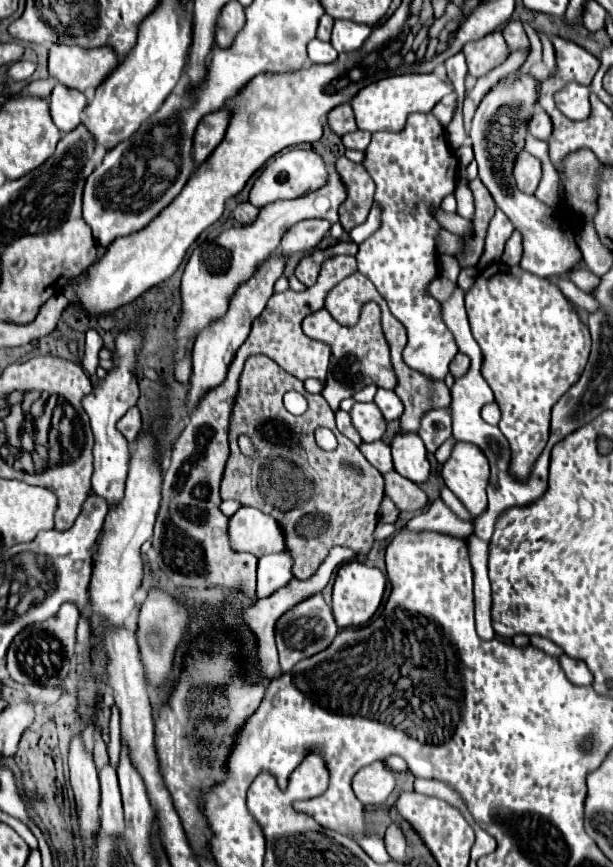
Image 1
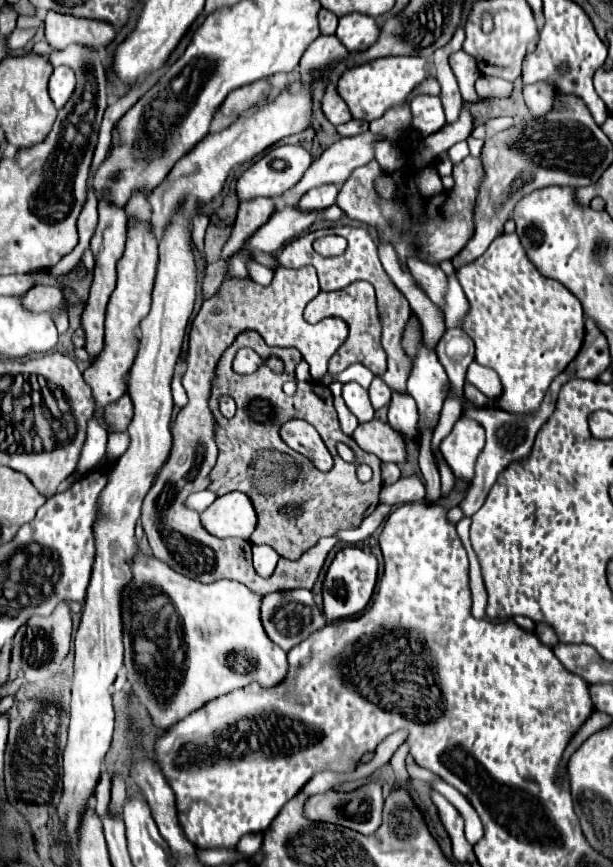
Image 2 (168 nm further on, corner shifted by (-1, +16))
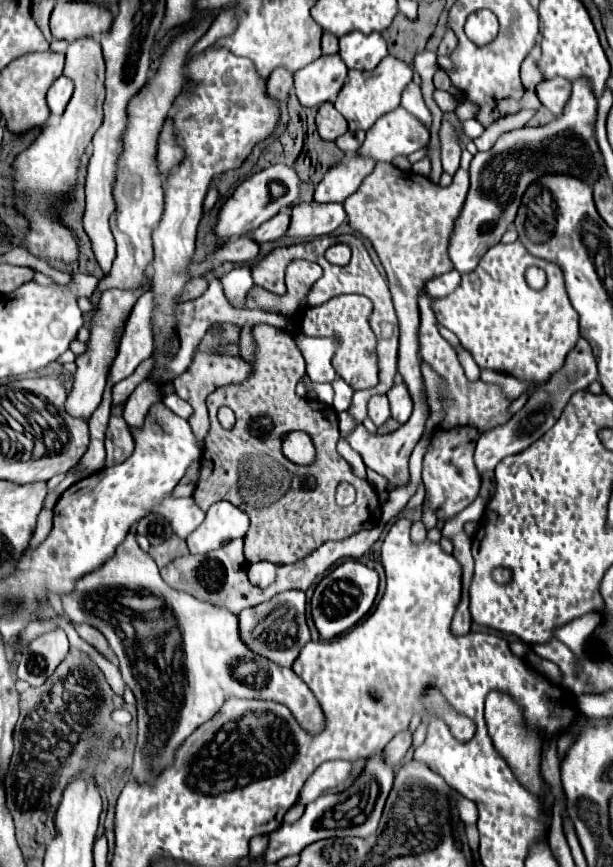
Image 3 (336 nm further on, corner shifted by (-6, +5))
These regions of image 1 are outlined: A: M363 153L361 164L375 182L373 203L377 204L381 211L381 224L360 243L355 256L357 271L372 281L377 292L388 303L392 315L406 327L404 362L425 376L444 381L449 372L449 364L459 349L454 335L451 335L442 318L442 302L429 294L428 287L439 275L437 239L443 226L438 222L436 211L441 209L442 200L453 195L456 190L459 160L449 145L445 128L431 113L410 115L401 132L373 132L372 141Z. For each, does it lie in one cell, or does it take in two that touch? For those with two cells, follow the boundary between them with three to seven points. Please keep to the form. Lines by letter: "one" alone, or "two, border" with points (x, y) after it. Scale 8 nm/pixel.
A: one

